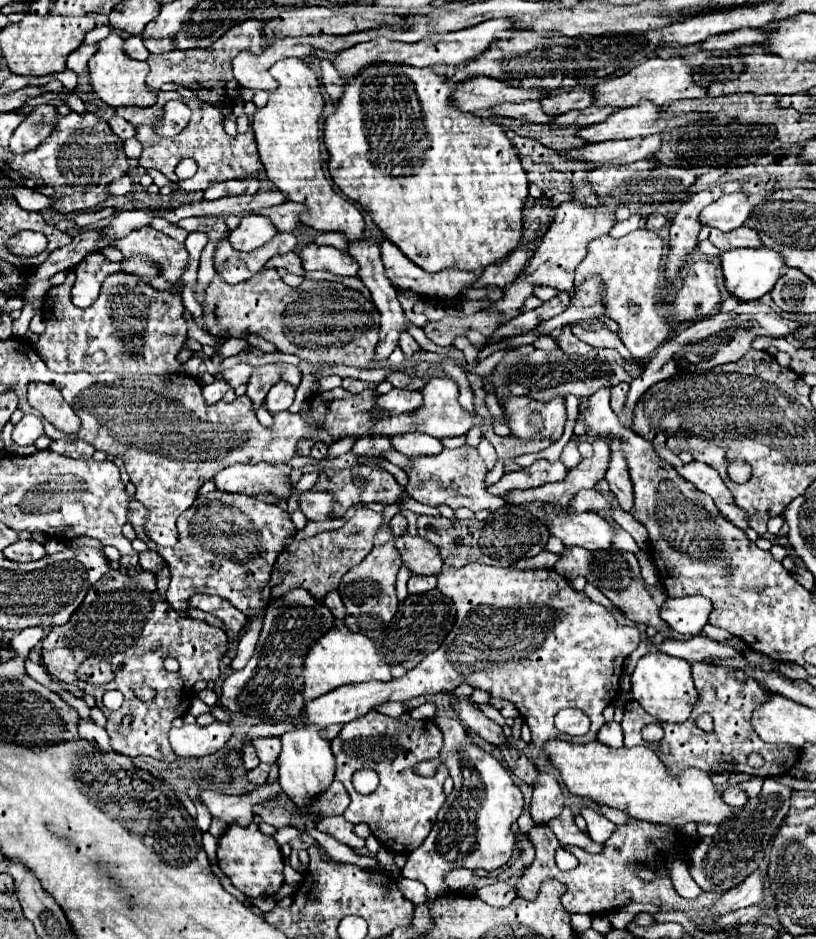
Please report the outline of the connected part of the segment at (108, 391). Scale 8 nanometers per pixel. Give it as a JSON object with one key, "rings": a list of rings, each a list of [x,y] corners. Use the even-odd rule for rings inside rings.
{"rings":[[[57,373],[57,387],[61,389],[65,401],[79,413],[83,425],[81,431],[73,435],[65,435],[49,421],[43,421],[45,435],[51,439],[63,439],[63,441],[87,441],[95,449],[103,449],[113,457],[119,457],[131,477],[131,483],[135,485],[135,499],[147,509],[145,519],[145,533],[151,541],[163,547],[173,547],[177,543],[177,517],[193,505],[201,485],[213,475],[217,475],[219,469],[229,467],[239,461],[267,461],[267,463],[289,463],[293,457],[297,457],[297,445],[301,439],[305,439],[313,431],[327,431],[335,441],[343,437],[359,439],[363,435],[385,435],[395,437],[403,433],[427,433],[437,439],[443,437],[457,437],[465,435],[473,425],[483,423],[477,415],[469,415],[457,401],[459,387],[451,377],[435,377],[423,387],[423,405],[417,407],[411,413],[399,413],[399,415],[383,415],[383,419],[373,419],[373,409],[377,403],[377,387],[369,387],[361,393],[349,393],[343,387],[321,391],[309,401],[307,413],[291,413],[291,411],[279,411],[273,415],[273,425],[263,427],[253,411],[253,403],[247,395],[237,397],[233,403],[217,401],[213,405],[207,405],[201,393],[201,385],[197,379],[193,379],[187,373],[173,373],[173,375],[113,375],[113,373],[101,373],[101,375],[89,375],[89,373],[77,373],[77,375],[59,375]]]}

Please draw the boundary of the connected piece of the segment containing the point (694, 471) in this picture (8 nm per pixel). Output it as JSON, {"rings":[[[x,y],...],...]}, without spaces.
{"rings":[[[651,443],[653,451],[667,461],[677,473],[681,473],[683,479],[691,481],[699,491],[707,493],[719,507],[719,511],[737,527],[741,527],[743,531],[749,529],[749,515],[745,515],[745,511],[741,507],[737,507],[731,491],[725,487],[723,479],[717,475],[717,471],[713,471],[709,465],[699,463],[699,461],[691,461],[691,463],[683,463],[671,449],[663,447],[663,445],[655,445]]]}

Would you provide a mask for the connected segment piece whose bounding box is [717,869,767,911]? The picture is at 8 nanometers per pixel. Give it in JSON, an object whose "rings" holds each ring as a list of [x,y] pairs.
{"rings":[[[757,869],[743,883],[729,889],[721,897],[721,903],[717,903],[717,911],[733,911],[733,909],[749,907],[753,903],[763,901],[763,879],[765,879],[765,875],[767,875],[765,871]]]}

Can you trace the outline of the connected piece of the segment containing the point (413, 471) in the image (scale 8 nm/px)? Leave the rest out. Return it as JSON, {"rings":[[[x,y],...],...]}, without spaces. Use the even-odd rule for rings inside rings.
{"rings":[[[463,445],[459,449],[445,449],[441,451],[441,455],[413,457],[413,467],[407,471],[409,483],[405,489],[411,499],[417,499],[431,507],[449,505],[451,509],[469,507],[471,511],[479,511],[479,509],[497,511],[509,505],[507,501],[509,493],[501,493],[501,495],[487,493],[485,483],[481,481],[481,474],[486,474],[486,466],[477,449]]]}

